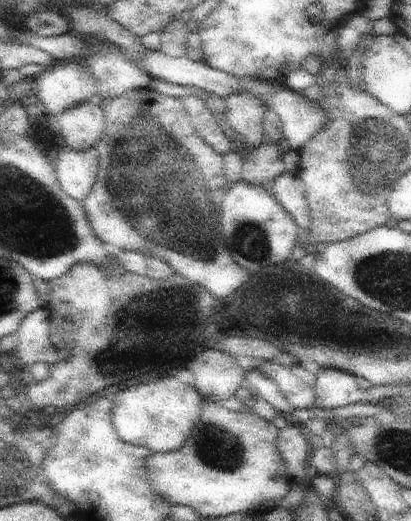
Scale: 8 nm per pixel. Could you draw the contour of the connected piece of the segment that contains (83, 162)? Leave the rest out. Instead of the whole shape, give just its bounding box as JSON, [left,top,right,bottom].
[56,148,98,202]

